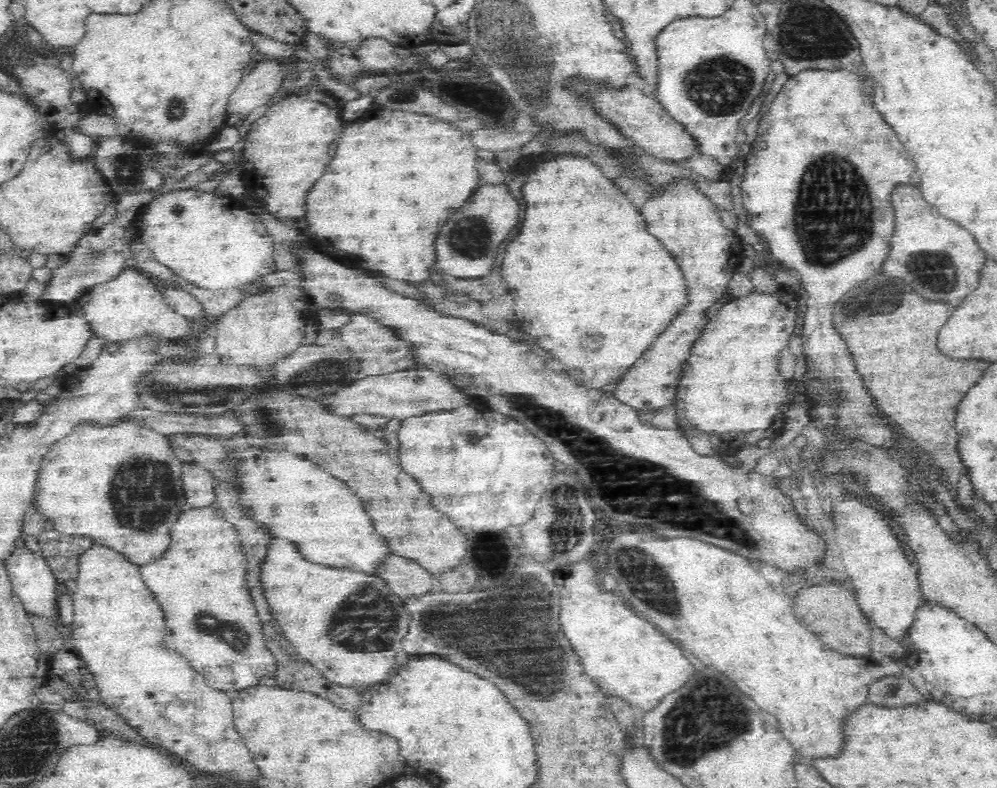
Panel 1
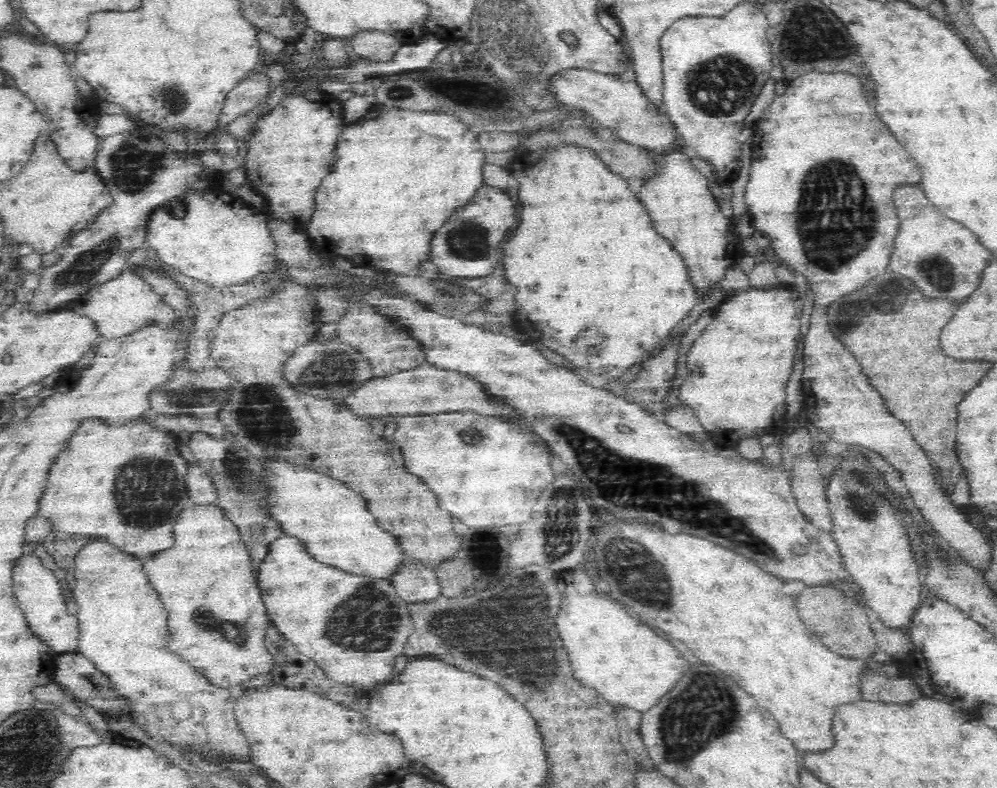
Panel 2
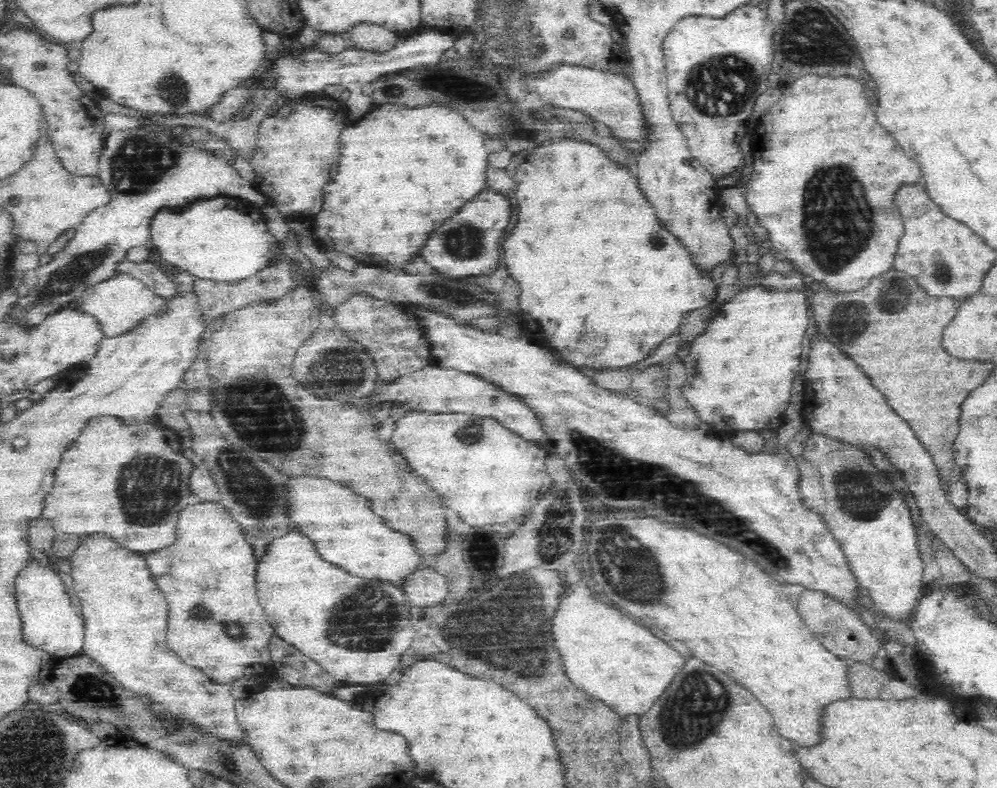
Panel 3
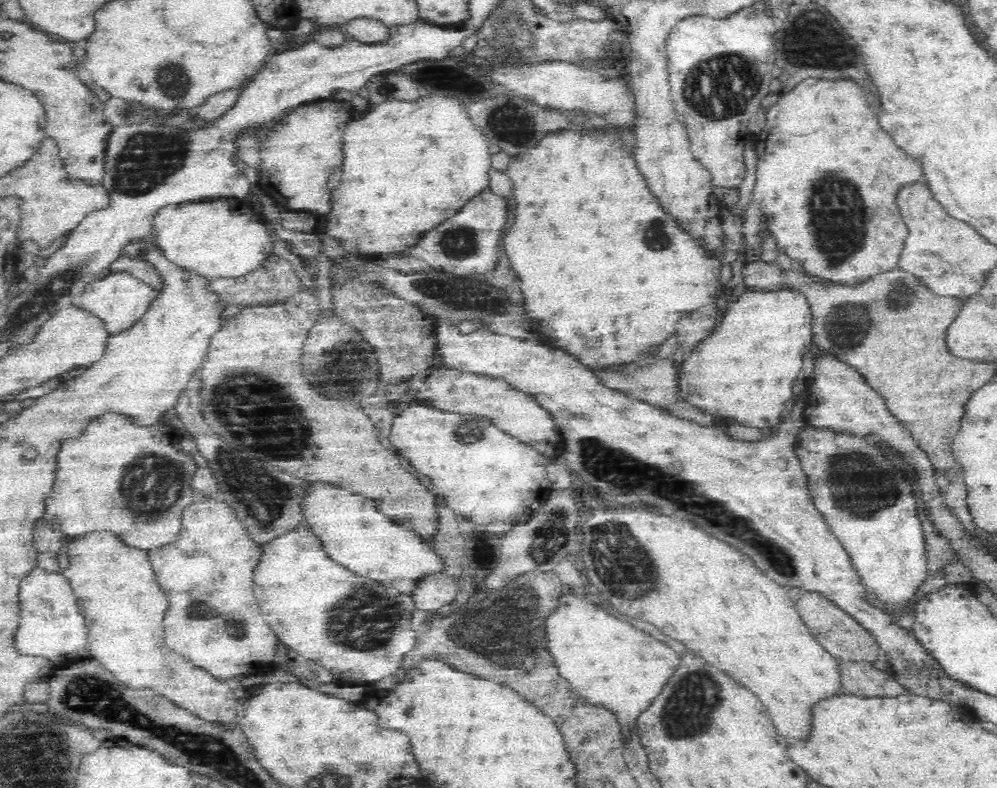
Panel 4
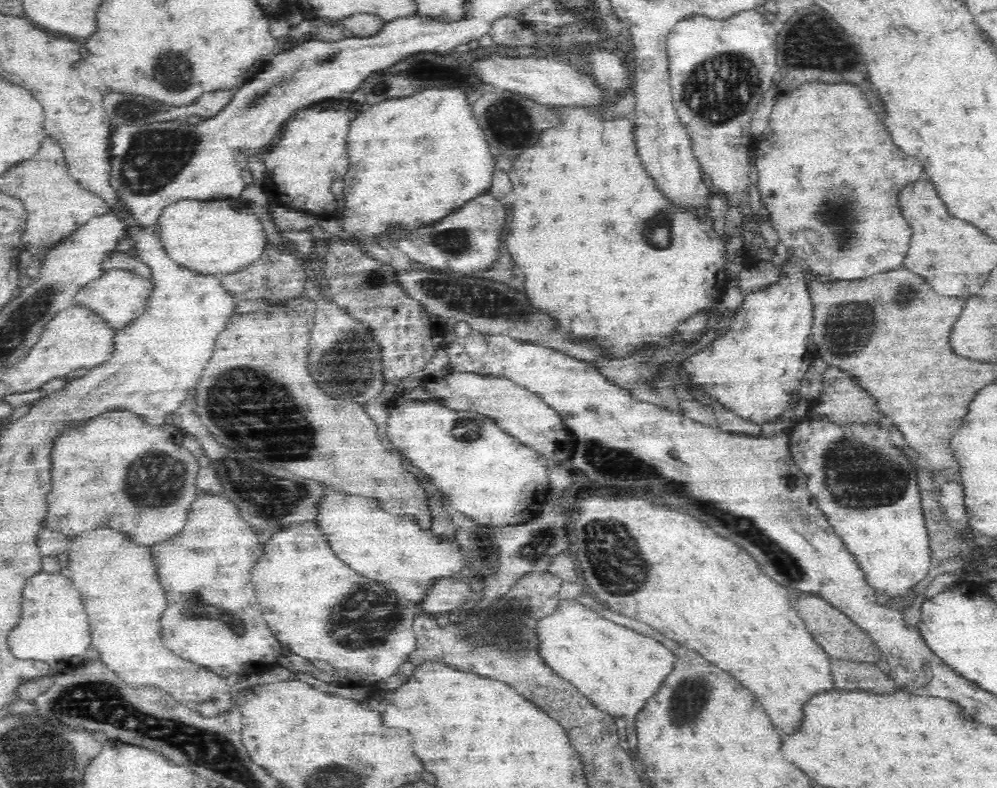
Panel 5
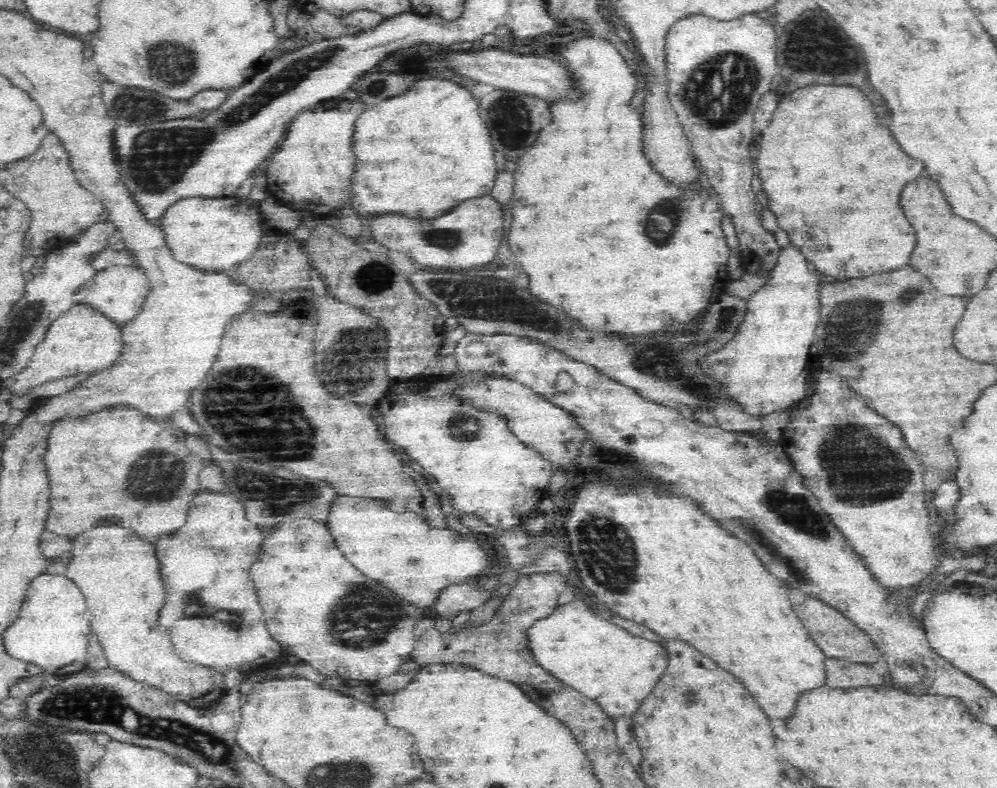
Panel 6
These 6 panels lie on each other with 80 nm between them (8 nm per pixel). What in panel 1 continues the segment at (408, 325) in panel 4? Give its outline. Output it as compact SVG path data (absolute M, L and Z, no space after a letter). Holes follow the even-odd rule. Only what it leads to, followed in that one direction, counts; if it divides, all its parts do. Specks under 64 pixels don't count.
M356 315L350 316L350 318L352 320L344 328L340 328L338 333L340 340L348 348L349 353L358 360L360 369L358 369L357 375L360 379L367 376L390 374L414 367L410 345L407 342L396 339L396 336L391 333L389 328L380 326L369 316Z

